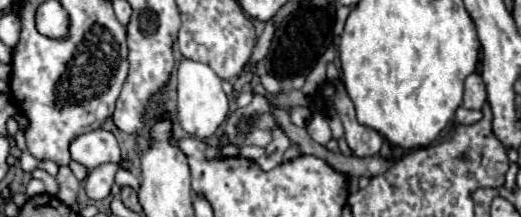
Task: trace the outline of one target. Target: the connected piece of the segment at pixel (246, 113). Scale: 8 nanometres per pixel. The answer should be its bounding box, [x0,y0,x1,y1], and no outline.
[222,93,276,147]

